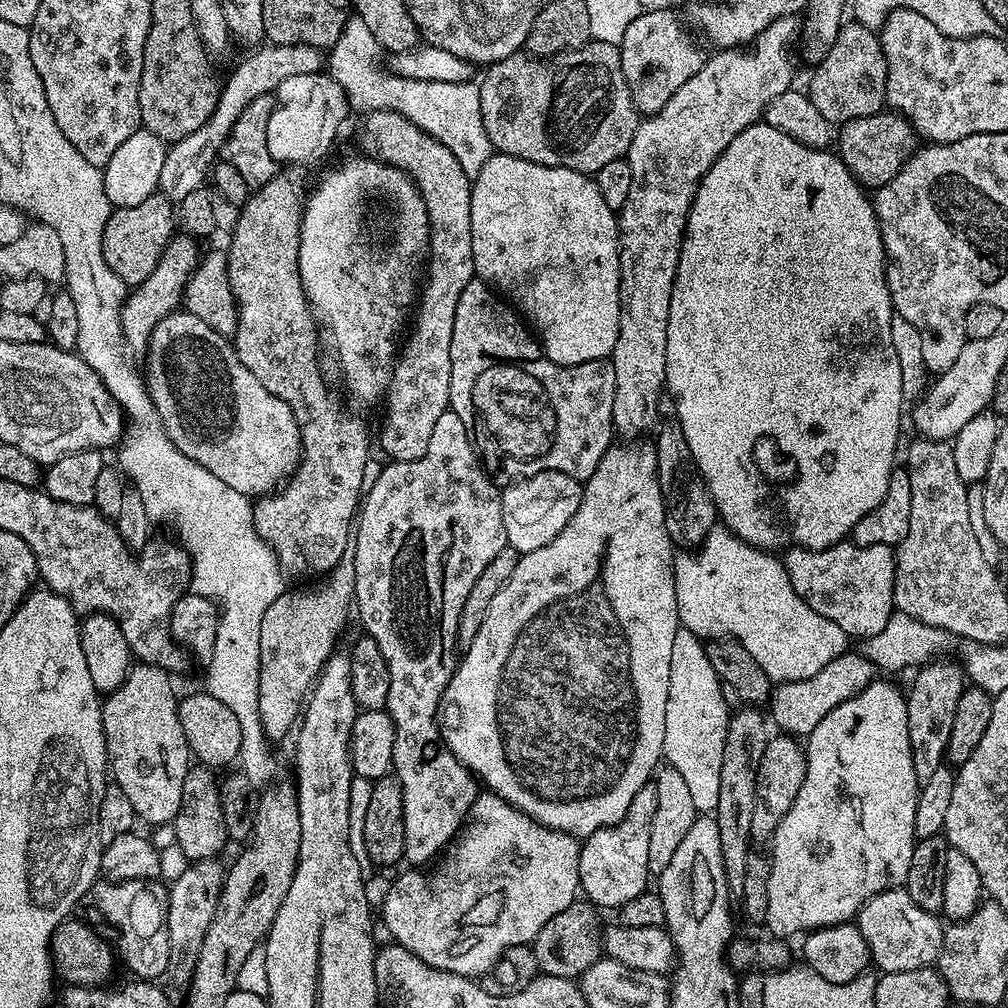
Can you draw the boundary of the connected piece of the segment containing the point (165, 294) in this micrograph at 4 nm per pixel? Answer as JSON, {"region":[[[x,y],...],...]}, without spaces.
{"region":[[[188,234],[173,235],[167,246],[164,247],[162,258],[158,258],[158,266],[154,266],[154,274],[150,274],[150,278],[146,278],[146,282],[135,285],[125,295],[124,304],[120,307],[120,325],[124,331],[124,344],[133,353],[135,353],[134,351],[140,352],[140,354],[147,353],[154,328],[181,307],[188,281],[198,264],[195,242],[197,243]]]}

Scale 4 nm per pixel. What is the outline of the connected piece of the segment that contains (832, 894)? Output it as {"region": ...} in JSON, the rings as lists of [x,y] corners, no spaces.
{"region":[[[884,678],[874,679],[856,696],[842,702],[836,709],[832,709],[822,718],[813,732],[806,737],[808,769],[806,770],[806,778],[802,782],[802,790],[798,790],[794,802],[786,810],[784,817],[776,824],[776,833],[770,841],[772,854],[770,853],[767,919],[771,923],[776,923],[784,932],[801,931],[800,933],[803,933],[805,930],[829,928],[835,924],[847,924],[873,896],[903,885],[906,874],[910,870],[910,858],[914,854],[918,839],[914,826],[918,785],[914,774],[914,758],[910,754],[910,730],[906,726],[906,696],[903,691],[899,692],[894,685],[887,684],[881,679]]]}

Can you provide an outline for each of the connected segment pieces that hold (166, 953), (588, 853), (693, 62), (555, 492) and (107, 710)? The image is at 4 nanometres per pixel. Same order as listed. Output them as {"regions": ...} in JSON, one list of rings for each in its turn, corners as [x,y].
{"regions":[[[[100,878],[86,890],[78,905],[79,911],[85,912],[87,923],[101,929],[109,928],[116,935],[114,948],[123,967],[125,964],[133,977],[145,982],[159,981],[167,973],[170,962],[168,888],[160,883],[159,879],[154,879],[114,884]]],[[[649,782],[634,794],[628,813],[617,824],[600,828],[580,844],[579,891],[589,904],[600,910],[618,910],[649,887],[650,822],[654,822],[654,810],[658,810],[658,790],[655,783]]],[[[656,8],[653,12],[641,11],[630,26],[626,26],[626,34],[622,34],[622,42],[618,45],[622,58],[622,74],[628,83],[632,101],[636,111],[650,117],[678,90],[678,86],[686,86],[694,74],[704,64],[705,53],[696,49],[696,44],[684,33],[680,20],[672,12],[664,8]]],[[[555,470],[535,472],[533,476],[511,481],[500,494],[507,547],[523,554],[554,542],[554,538],[558,538],[558,534],[566,530],[566,522],[570,522],[570,518],[578,510],[583,493],[581,481]]],[[[133,663],[128,669],[128,676],[112,692],[103,697],[100,713],[104,727],[104,741],[110,761],[110,776],[115,787],[130,798],[130,806],[134,806],[137,817],[151,826],[172,824],[178,814],[178,806],[182,806],[182,782],[190,771],[190,753],[186,734],[176,714],[178,696],[172,693],[169,673],[153,664]]]]}

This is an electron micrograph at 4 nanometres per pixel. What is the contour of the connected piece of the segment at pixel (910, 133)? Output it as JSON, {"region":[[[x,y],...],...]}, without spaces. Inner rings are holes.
{"region":[[[881,110],[875,116],[847,120],[839,129],[836,140],[839,159],[843,167],[865,190],[886,186],[894,174],[908,161],[918,148],[918,137],[906,117],[891,110]],[[844,159],[844,160],[843,160]]]}

